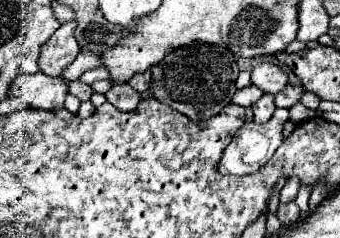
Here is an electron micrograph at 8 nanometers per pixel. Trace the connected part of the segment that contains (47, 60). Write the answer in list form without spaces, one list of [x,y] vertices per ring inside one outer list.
[[[66,22],[46,40],[38,58],[40,72],[48,76],[60,76],[62,70],[78,56],[80,46],[74,38],[74,28],[76,22]]]

